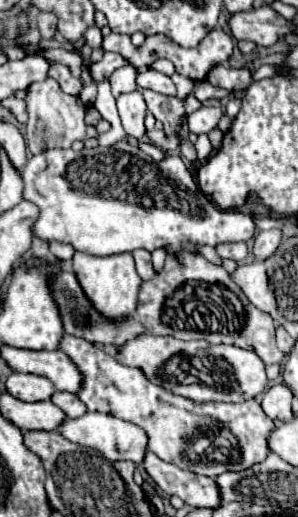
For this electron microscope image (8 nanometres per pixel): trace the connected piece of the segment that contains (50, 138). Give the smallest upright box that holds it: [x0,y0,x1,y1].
[27,78,85,154]

